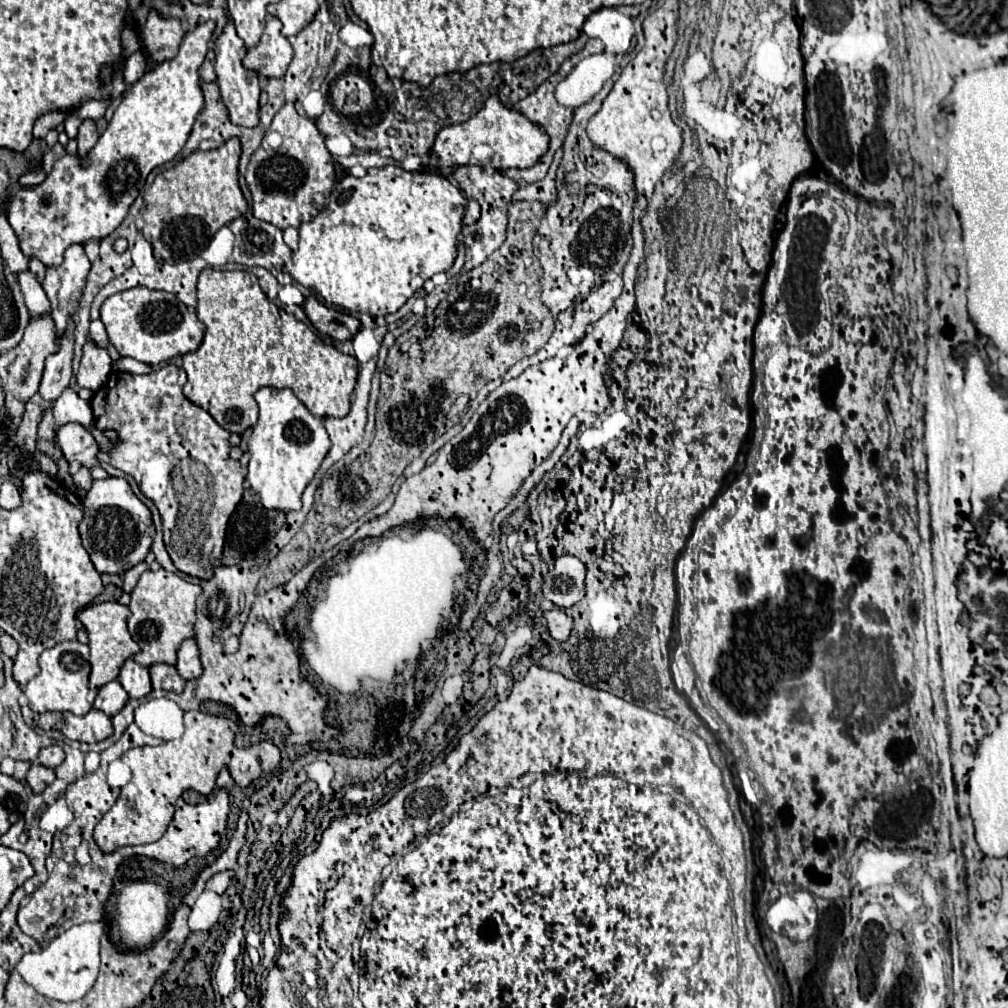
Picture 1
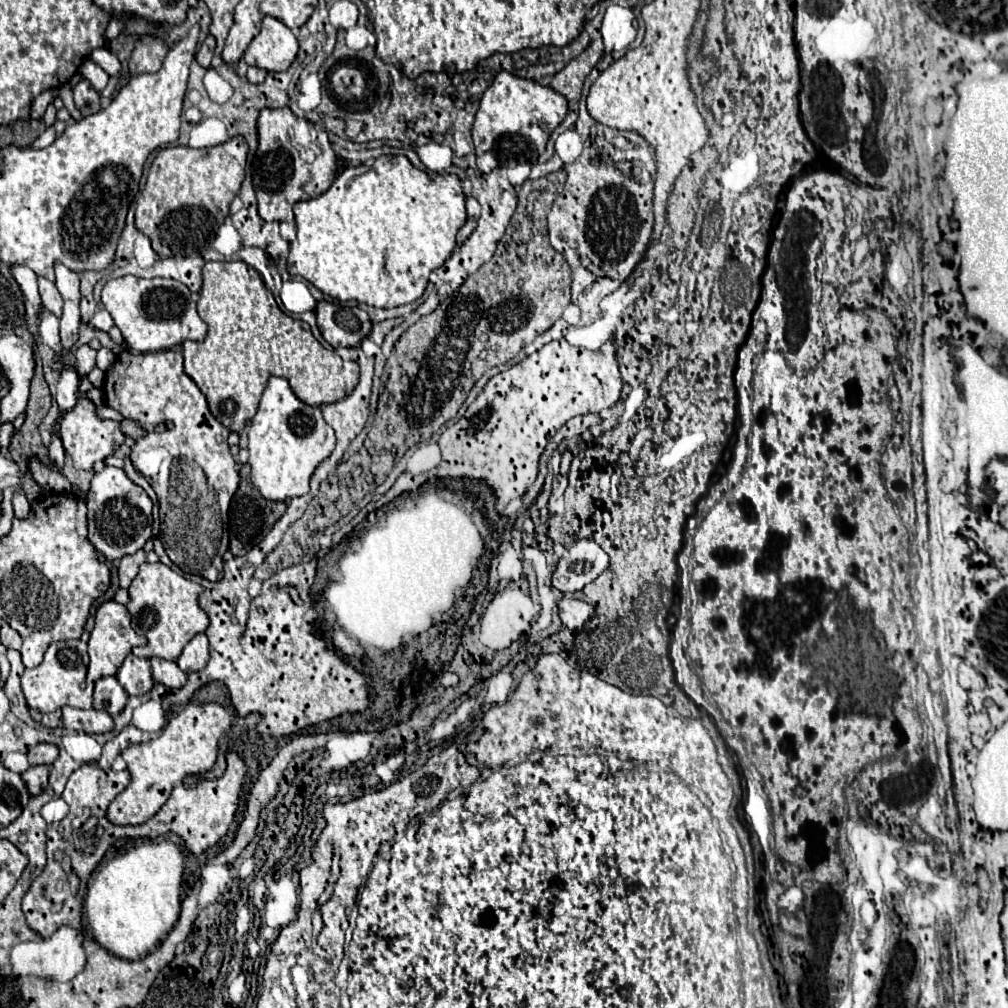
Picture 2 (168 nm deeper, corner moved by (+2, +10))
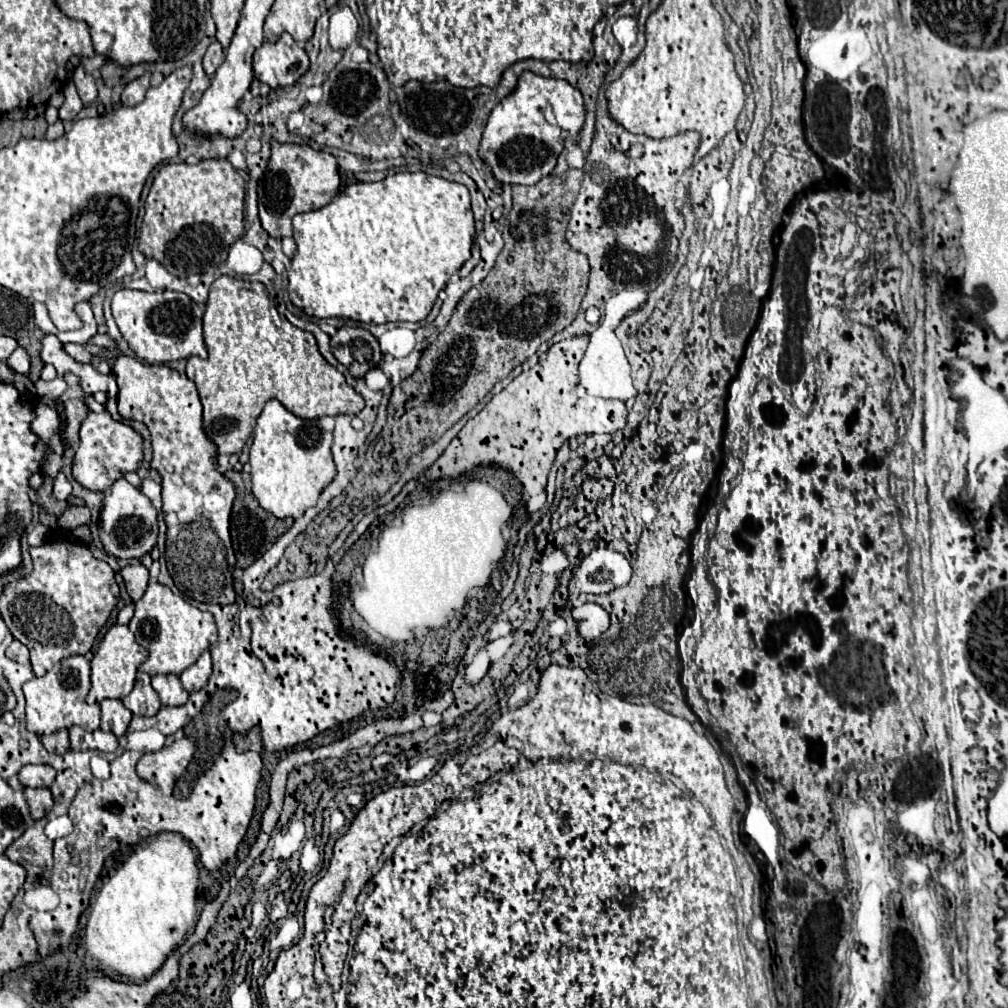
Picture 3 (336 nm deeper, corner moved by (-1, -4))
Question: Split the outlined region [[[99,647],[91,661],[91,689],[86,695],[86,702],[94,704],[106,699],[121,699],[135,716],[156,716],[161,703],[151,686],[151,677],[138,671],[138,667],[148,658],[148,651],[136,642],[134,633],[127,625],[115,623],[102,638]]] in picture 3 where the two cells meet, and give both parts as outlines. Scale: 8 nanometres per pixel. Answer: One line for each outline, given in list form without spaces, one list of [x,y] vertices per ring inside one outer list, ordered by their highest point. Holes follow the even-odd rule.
[[[115,623],[100,642],[100,648],[91,661],[91,689],[86,702],[94,704],[106,699],[122,699],[132,692],[138,667],[148,658],[148,651],[136,642],[127,625]]]
[[[140,671],[136,673],[132,692],[121,701],[133,715],[140,717],[156,716],[161,707],[158,695],[151,686],[151,677]]]

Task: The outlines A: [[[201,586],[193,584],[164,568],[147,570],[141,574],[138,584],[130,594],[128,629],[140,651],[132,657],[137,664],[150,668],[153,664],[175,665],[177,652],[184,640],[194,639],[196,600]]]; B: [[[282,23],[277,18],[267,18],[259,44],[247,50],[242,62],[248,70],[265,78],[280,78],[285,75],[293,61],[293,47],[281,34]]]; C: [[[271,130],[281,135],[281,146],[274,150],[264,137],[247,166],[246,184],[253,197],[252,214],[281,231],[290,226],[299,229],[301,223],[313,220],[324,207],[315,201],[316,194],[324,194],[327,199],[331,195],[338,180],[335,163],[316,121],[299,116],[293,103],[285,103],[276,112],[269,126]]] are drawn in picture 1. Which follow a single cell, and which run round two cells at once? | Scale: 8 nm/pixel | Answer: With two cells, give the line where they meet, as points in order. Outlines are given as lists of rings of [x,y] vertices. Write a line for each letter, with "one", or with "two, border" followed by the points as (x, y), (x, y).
A: one
B: one
C: one

